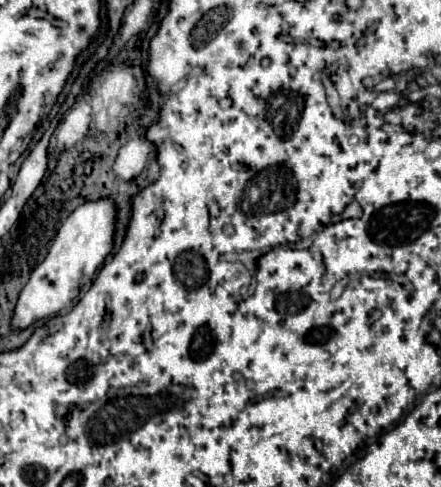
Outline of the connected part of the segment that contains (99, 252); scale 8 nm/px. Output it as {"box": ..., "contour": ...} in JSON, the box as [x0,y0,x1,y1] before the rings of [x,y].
{"box":[11,198,115,332],"contour":[[[109,198],[97,202],[85,202],[69,214],[69,218],[57,230],[53,246],[49,248],[45,260],[31,272],[29,282],[19,292],[17,304],[11,316],[13,332],[21,332],[41,318],[51,318],[69,306],[77,296],[81,286],[95,278],[95,272],[105,262],[105,256],[113,248],[115,234],[115,204]]]}

